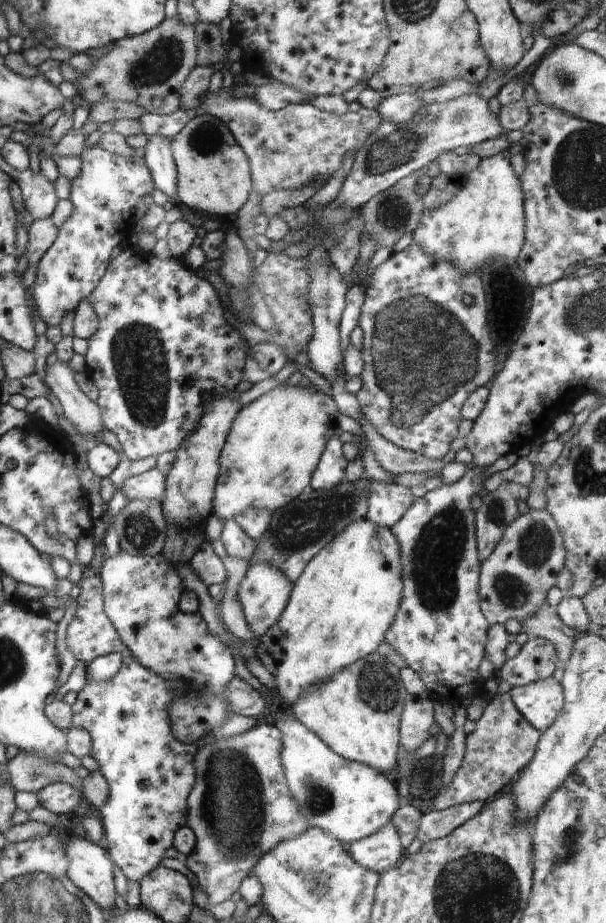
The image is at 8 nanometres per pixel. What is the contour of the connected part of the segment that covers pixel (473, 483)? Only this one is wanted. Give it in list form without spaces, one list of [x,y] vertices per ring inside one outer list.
[[[471,467],[458,482],[442,484],[440,488],[428,491],[425,496],[415,498],[414,504],[391,528],[400,546],[403,589],[400,606],[384,638],[404,658],[407,666],[420,675],[430,695],[451,708],[466,698],[482,695],[486,681],[478,674],[478,666],[486,654],[484,646],[489,624],[481,611],[481,562],[476,548],[475,511],[470,506],[472,496],[485,488],[485,481],[490,478],[481,469],[487,471],[489,467]]]

